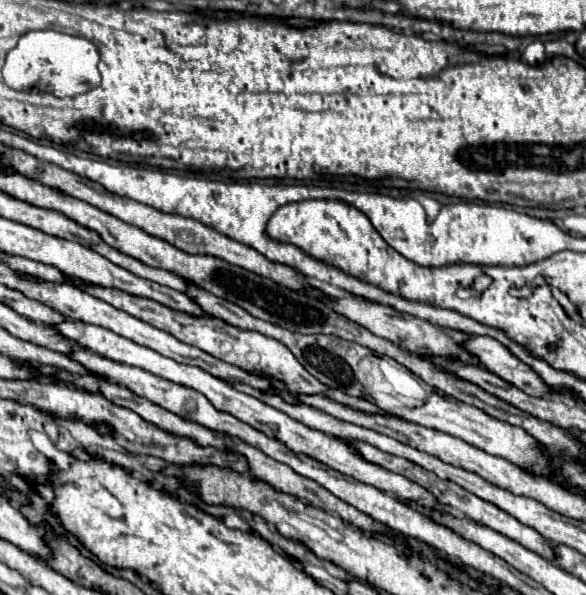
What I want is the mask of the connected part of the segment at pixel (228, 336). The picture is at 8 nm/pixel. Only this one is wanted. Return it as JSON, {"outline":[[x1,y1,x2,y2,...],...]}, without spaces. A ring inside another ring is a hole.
{"outline":[[75,279,77,287,87,291,89,295,97,297,97,299,103,299,107,303,111,303,113,307,117,309,123,309,127,311,129,315,157,327,157,329,163,329,167,333,171,333,173,337,177,337,179,341,187,343,187,345,193,345,193,347,199,347,201,351,207,351,209,355,221,359,221,361,227,361,231,365,237,365,245,371,251,371,251,373,261,373,261,375,267,375,279,383,283,383,289,391,293,393,303,393,303,395,321,395,321,397,327,397,327,399,333,399,335,403,341,403,341,405,347,405,347,407,353,407,355,411,365,411,369,415,387,415,385,411,381,411,377,405,369,403,367,399,357,399,357,397,351,397,351,395,345,395,343,391,337,391,333,387,325,387,325,383,321,383,319,379,315,379,313,375,309,375,305,371,305,367,297,361,297,357,279,341,271,339,271,337,265,337,261,333,255,333,255,331,243,331,243,329,237,329,221,319,207,319,207,317,193,317,193,315,187,315,187,313,179,313,179,311,173,311,157,301,151,301,151,299,145,299,145,297,135,297,135,295,129,295,129,293,123,293,119,289,107,289,107,287,99,287,99,285,87,285,83,283,81,279]]}

